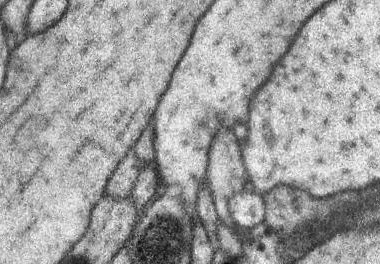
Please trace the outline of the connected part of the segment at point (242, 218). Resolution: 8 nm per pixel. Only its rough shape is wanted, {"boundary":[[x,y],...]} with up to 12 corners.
{"boundary":[[244,190],[229,201],[237,228],[255,228],[265,220],[259,192]]}

